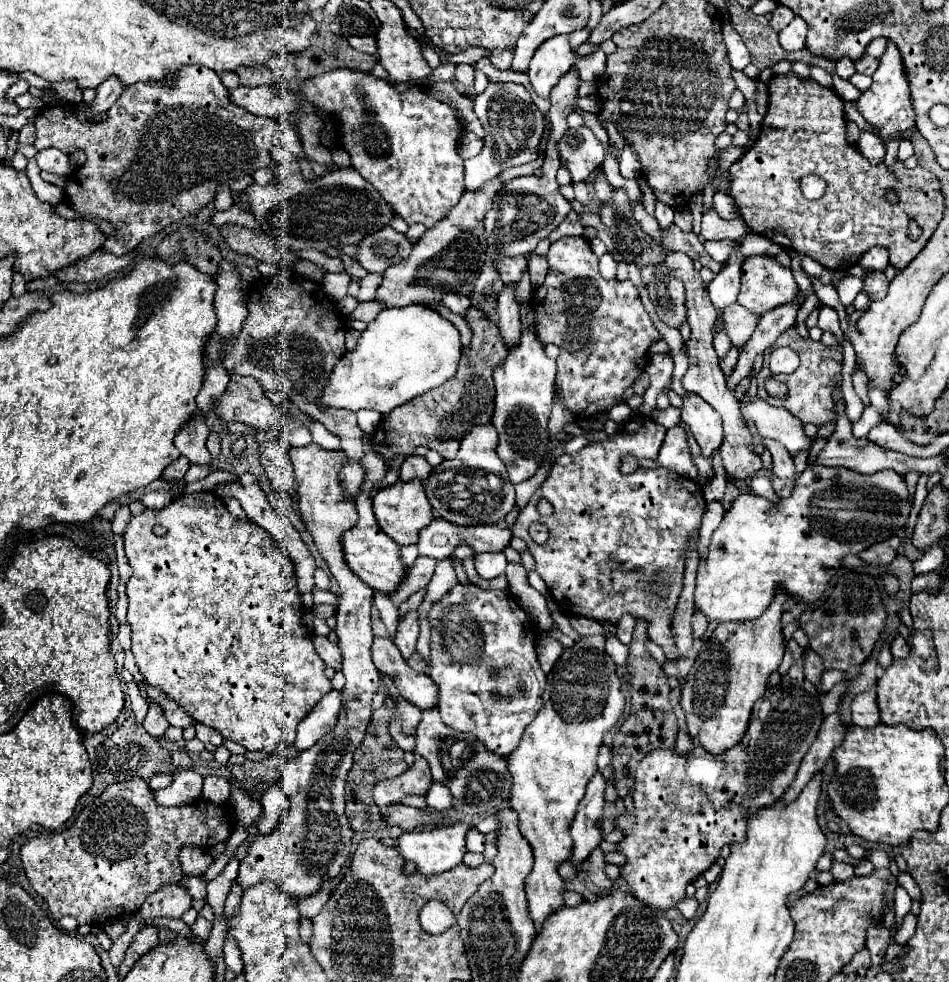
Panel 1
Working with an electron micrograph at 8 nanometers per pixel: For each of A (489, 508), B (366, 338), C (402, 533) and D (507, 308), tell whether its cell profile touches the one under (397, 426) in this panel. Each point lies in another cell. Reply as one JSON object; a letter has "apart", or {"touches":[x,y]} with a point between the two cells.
{"A":{"touches":[464,436]},"B":{"touches":[431,389]},"C":{"touches":[390,484]},"D":{"touches":[502,337]}}

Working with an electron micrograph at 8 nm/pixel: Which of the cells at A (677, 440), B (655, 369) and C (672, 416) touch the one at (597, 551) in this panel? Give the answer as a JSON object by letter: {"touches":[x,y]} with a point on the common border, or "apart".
{"A":{"touches":[679,474]},"B":{"touches":[644,415]},"C":{"touches":[658,422]}}

